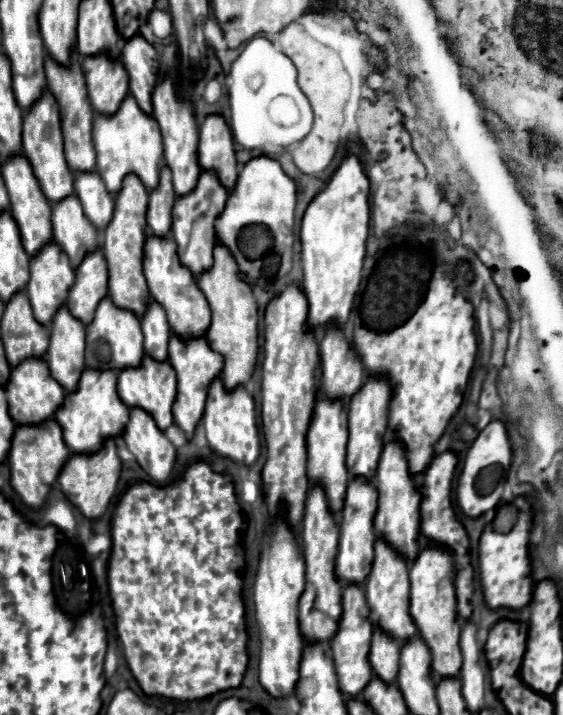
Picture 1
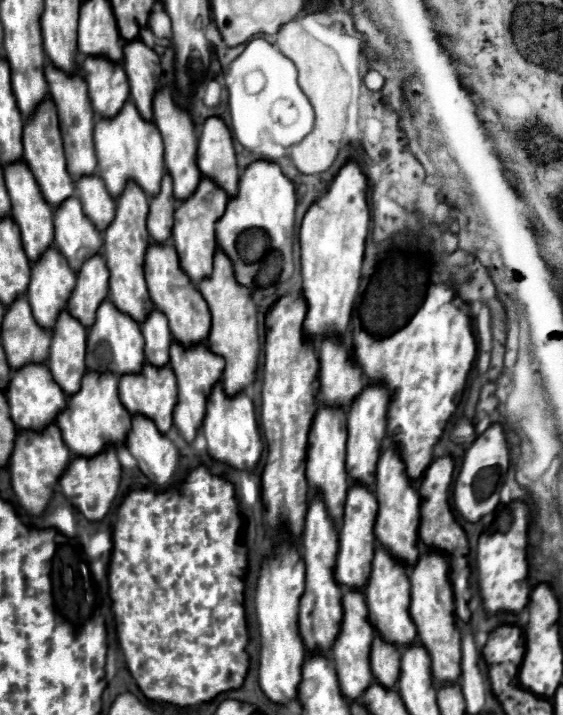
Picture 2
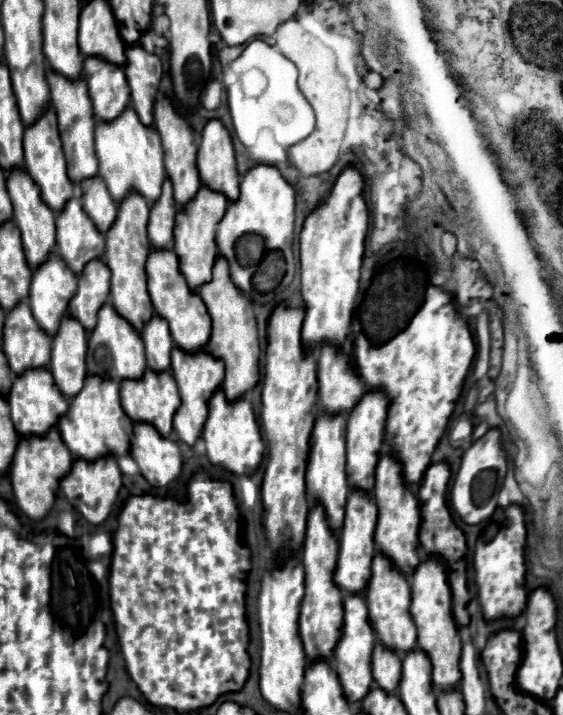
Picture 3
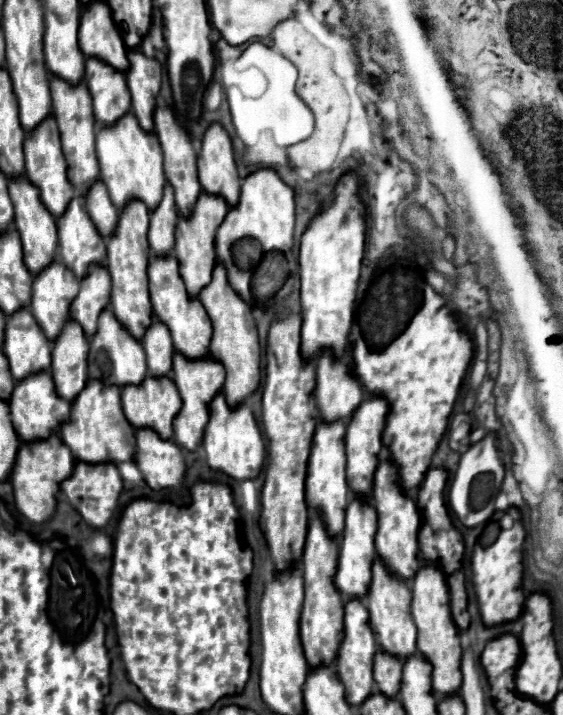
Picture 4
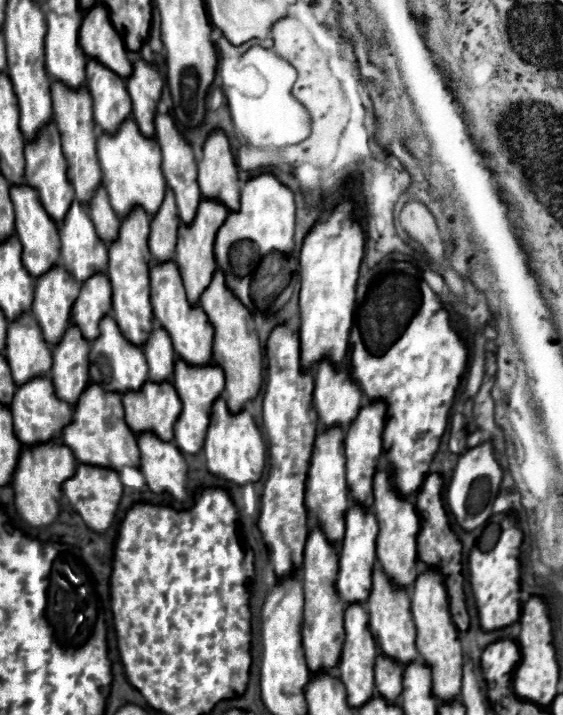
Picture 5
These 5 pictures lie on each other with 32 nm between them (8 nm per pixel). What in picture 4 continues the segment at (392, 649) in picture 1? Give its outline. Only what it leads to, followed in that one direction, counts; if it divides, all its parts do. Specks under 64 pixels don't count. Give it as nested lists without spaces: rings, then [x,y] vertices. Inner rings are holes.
[[[376,648],[374,656],[374,682],[380,692],[386,696],[396,696],[400,690],[400,680],[402,680],[402,664],[396,660],[396,656],[388,656],[382,648]]]

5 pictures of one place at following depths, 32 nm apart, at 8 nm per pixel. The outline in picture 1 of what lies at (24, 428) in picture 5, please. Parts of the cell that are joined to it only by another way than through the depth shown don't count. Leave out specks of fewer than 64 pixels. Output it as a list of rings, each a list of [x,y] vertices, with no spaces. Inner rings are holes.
[[[28,360],[28,364],[20,364],[20,368],[10,370],[6,400],[10,408],[10,416],[16,424],[38,424],[46,418],[52,418],[56,408],[64,400],[64,388],[50,376],[48,364],[44,360]]]

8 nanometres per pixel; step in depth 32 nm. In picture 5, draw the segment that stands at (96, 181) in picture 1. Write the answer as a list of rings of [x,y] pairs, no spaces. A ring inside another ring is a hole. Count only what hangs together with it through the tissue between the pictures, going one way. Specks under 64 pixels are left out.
[[[104,186],[96,188],[90,204],[88,204],[88,214],[96,226],[96,232],[98,236],[110,244],[112,240],[116,240],[118,236],[118,228],[120,228],[120,220],[118,216],[114,214],[114,208],[110,206],[110,200],[108,200],[108,192]]]

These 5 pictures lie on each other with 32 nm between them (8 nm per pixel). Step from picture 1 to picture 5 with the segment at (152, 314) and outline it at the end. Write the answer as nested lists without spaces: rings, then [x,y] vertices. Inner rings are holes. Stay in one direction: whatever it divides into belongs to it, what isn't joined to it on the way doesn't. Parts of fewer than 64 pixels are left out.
[[[156,326],[152,336],[148,336],[148,344],[144,344],[144,356],[148,362],[150,380],[172,380],[174,372],[174,348],[172,340],[168,340],[168,332]]]

